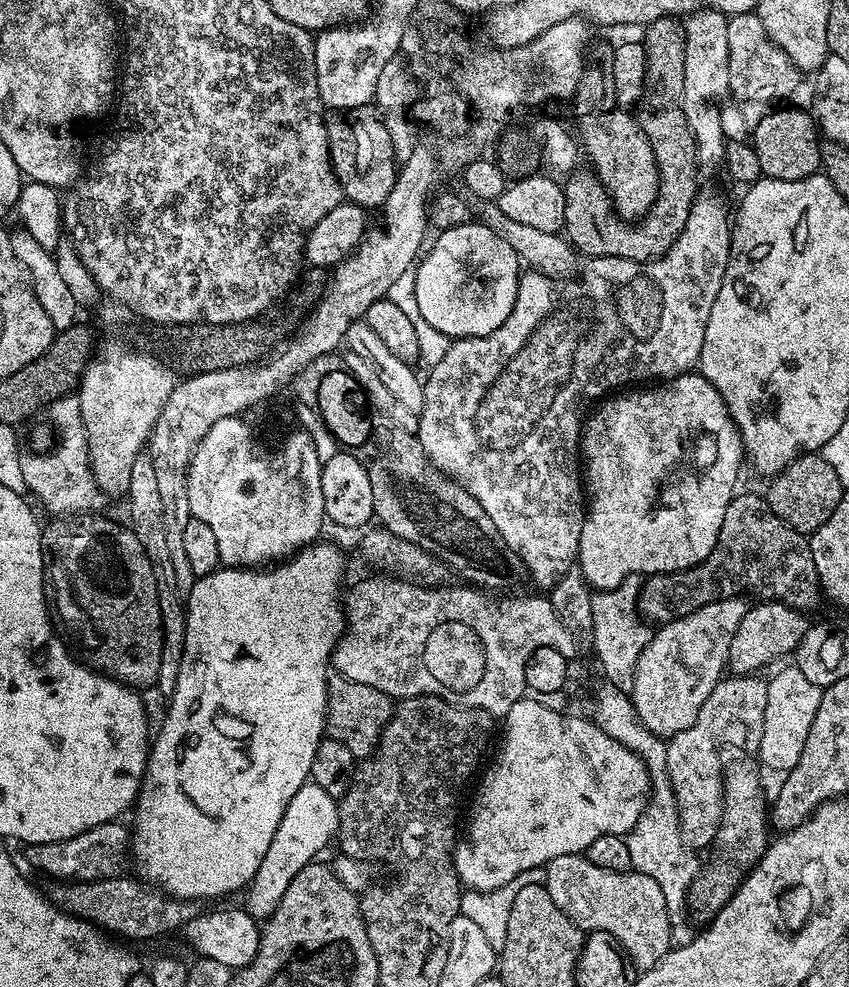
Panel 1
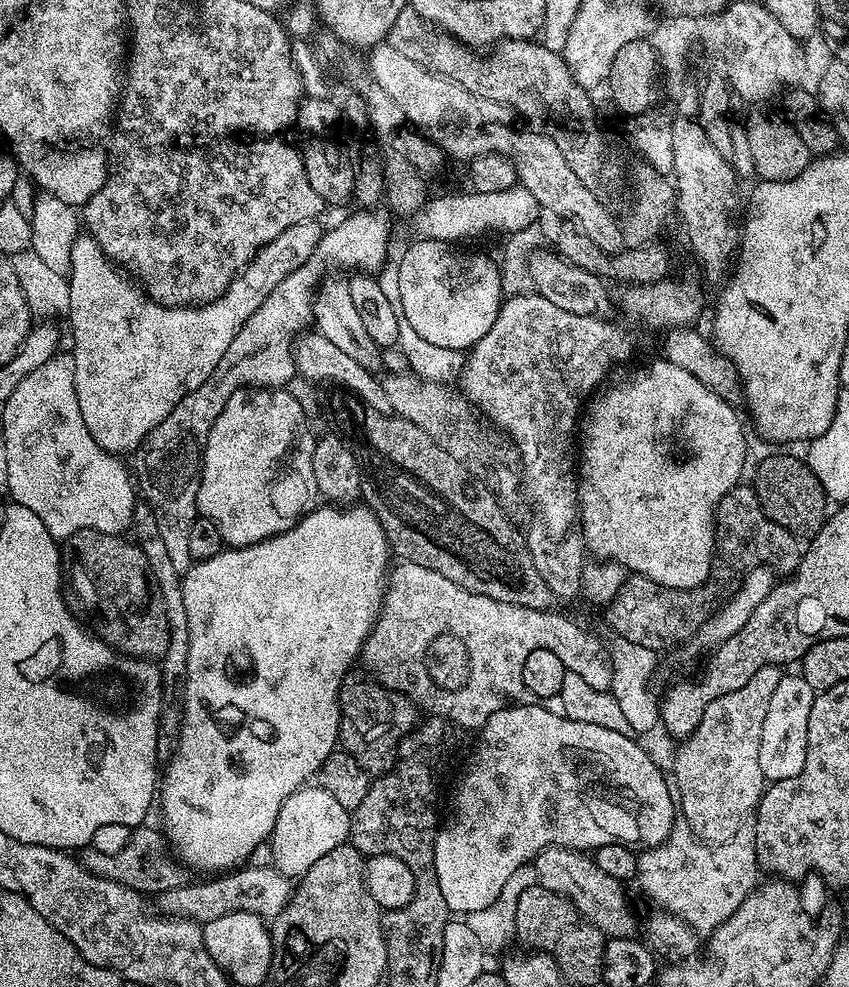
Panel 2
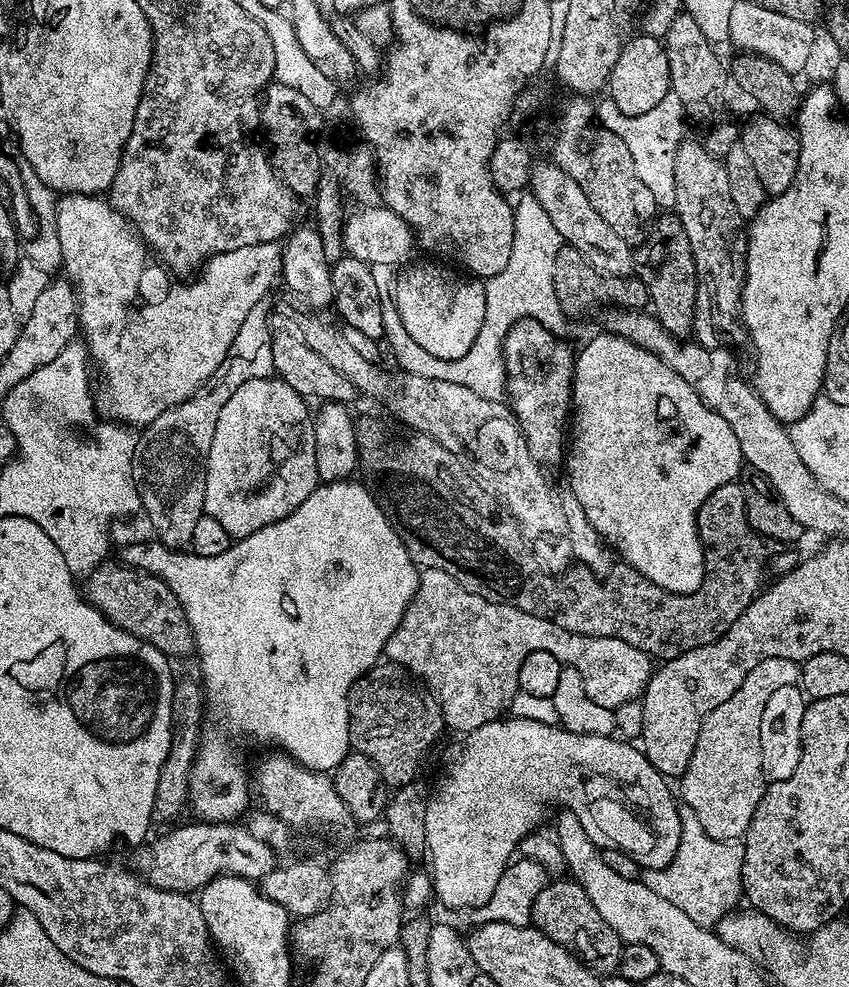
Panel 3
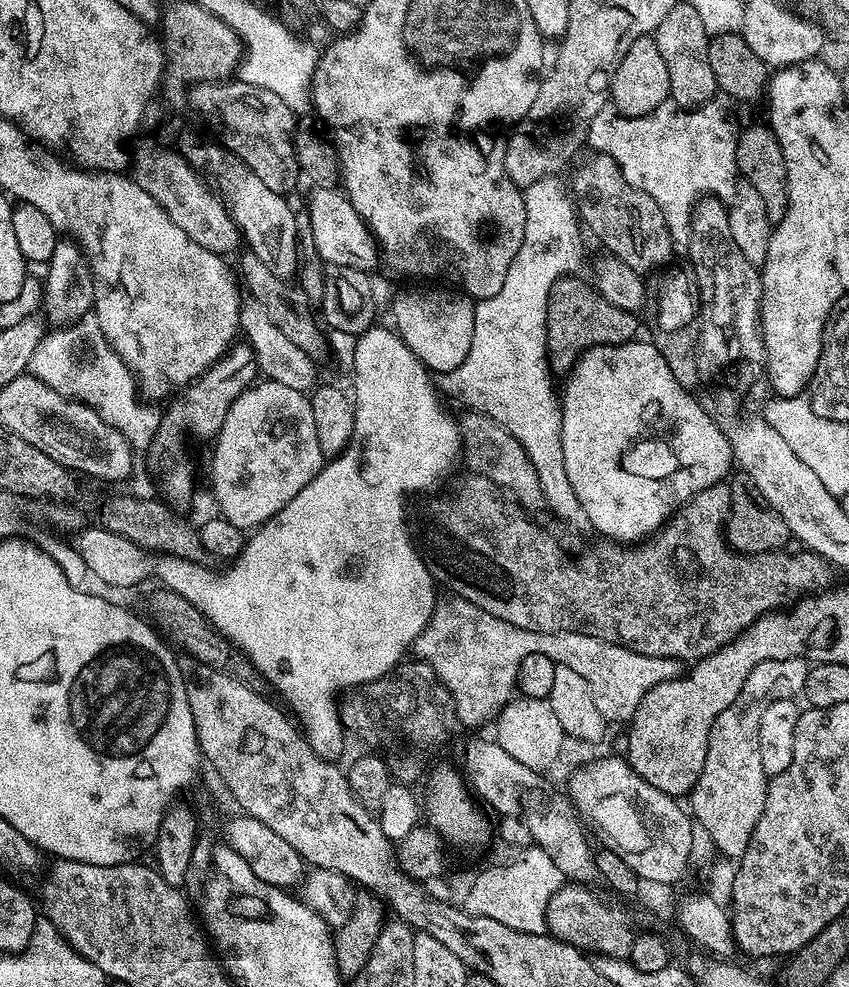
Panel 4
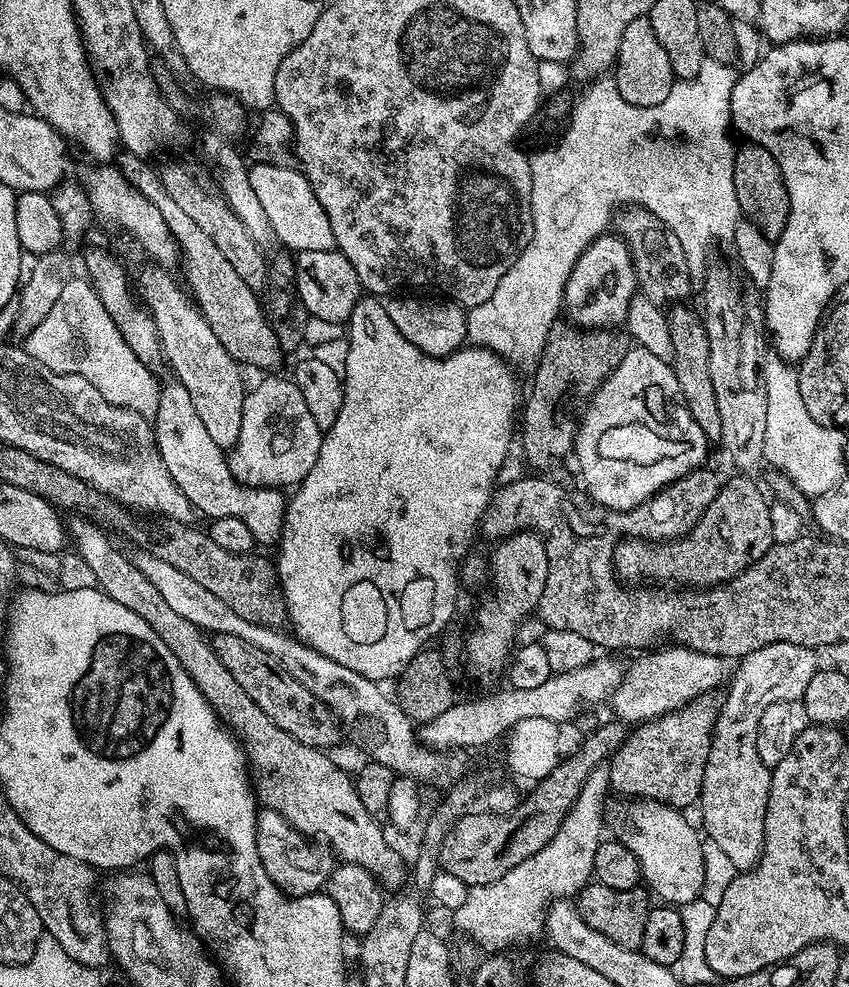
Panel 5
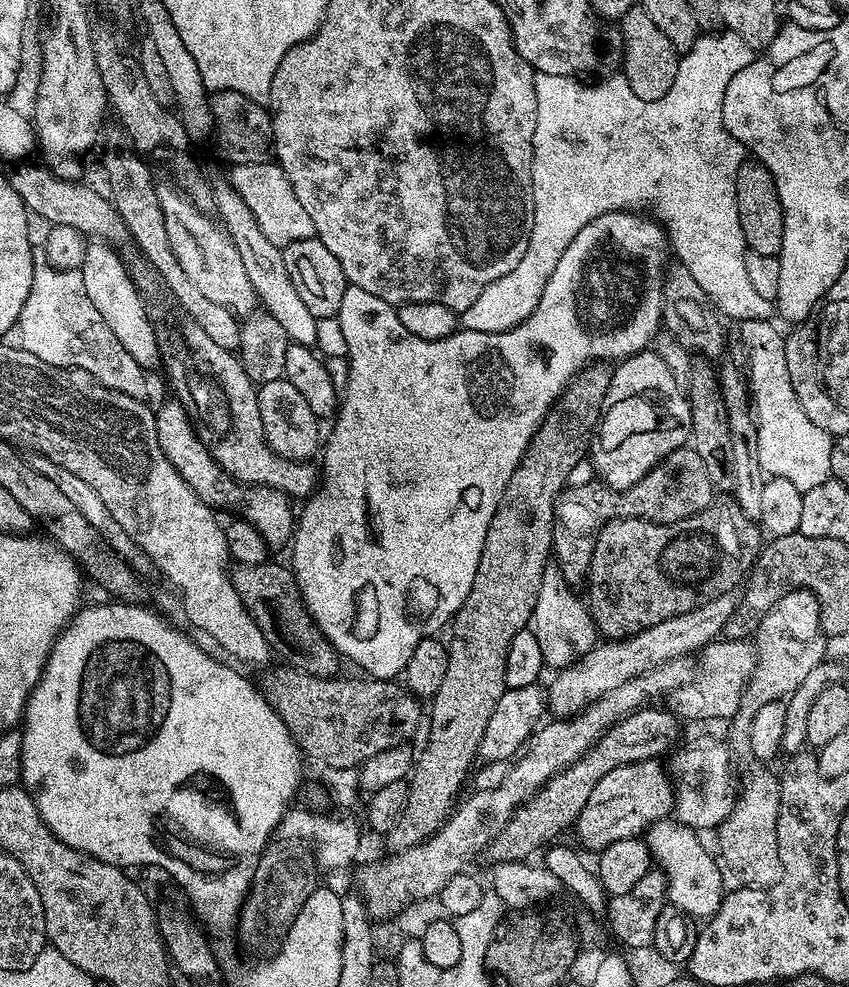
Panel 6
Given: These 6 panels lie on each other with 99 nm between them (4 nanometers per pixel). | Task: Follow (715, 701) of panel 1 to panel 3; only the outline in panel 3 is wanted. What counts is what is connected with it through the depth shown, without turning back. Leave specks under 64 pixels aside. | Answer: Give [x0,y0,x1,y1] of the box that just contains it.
[679,658,800,842]

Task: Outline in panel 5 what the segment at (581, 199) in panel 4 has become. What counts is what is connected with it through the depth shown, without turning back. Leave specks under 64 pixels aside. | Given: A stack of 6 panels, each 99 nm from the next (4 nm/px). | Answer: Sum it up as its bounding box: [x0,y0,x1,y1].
[614,206,694,306]

